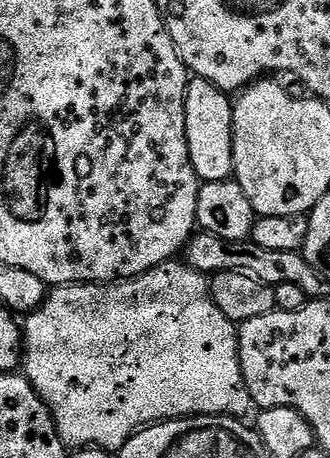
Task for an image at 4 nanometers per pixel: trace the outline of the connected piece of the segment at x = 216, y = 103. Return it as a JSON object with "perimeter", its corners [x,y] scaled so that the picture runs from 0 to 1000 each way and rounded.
{"perimeter":[[[579,166],[564,192],[558,225],[558,277],[570,303],[570,338],[582,347],[582,373],[594,373],[603,397],[694,395],[709,384],[709,306],[703,303],[703,251],[709,234],[700,214],[642,181]]]}

